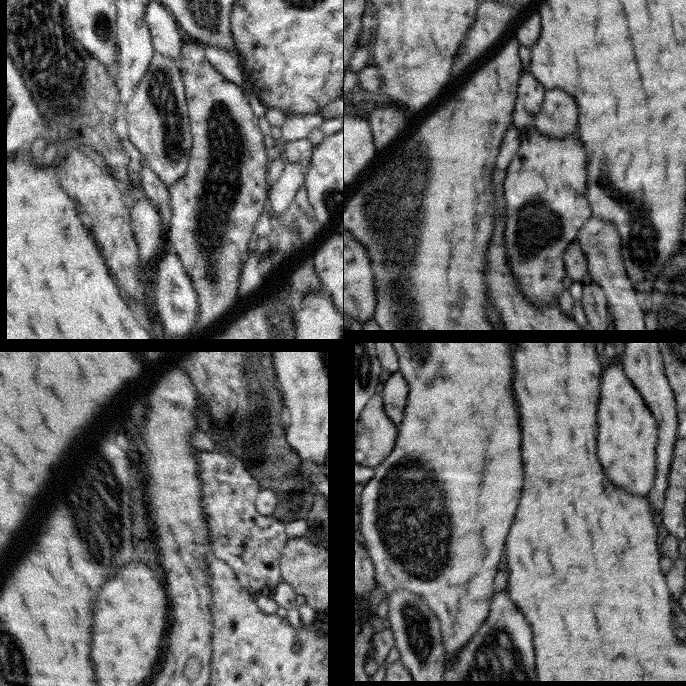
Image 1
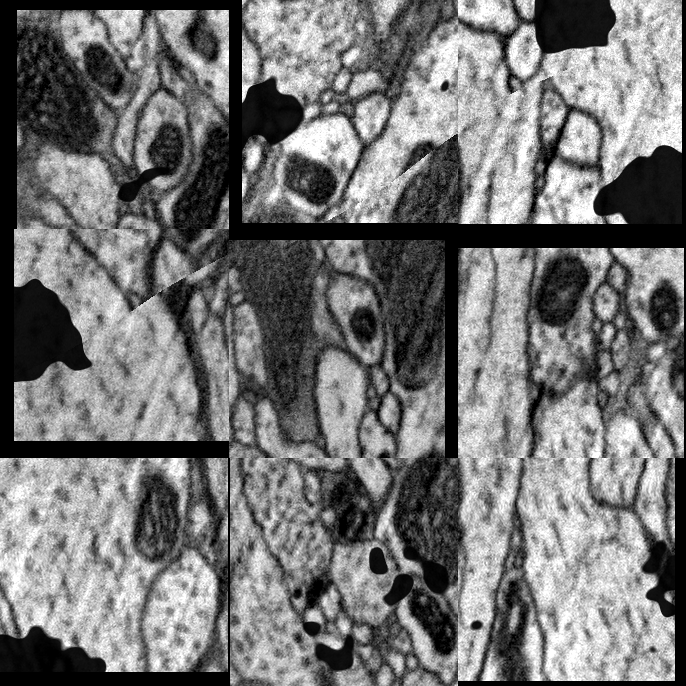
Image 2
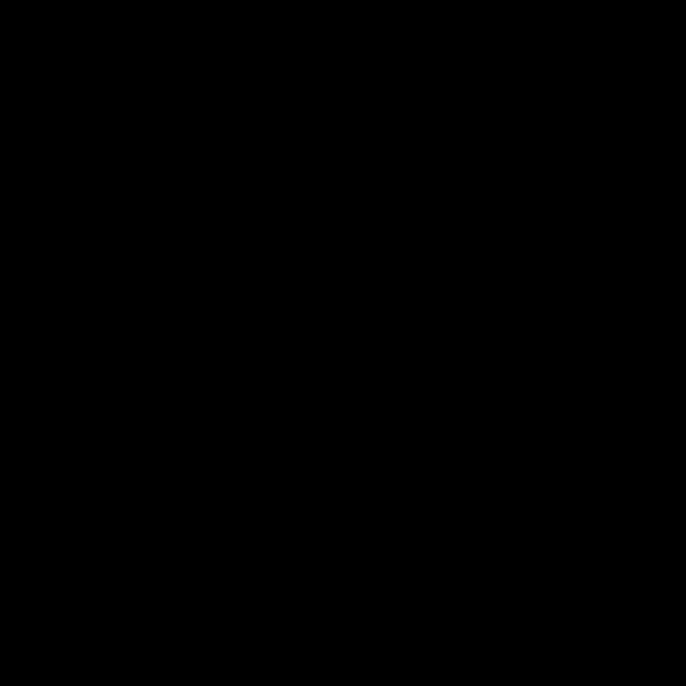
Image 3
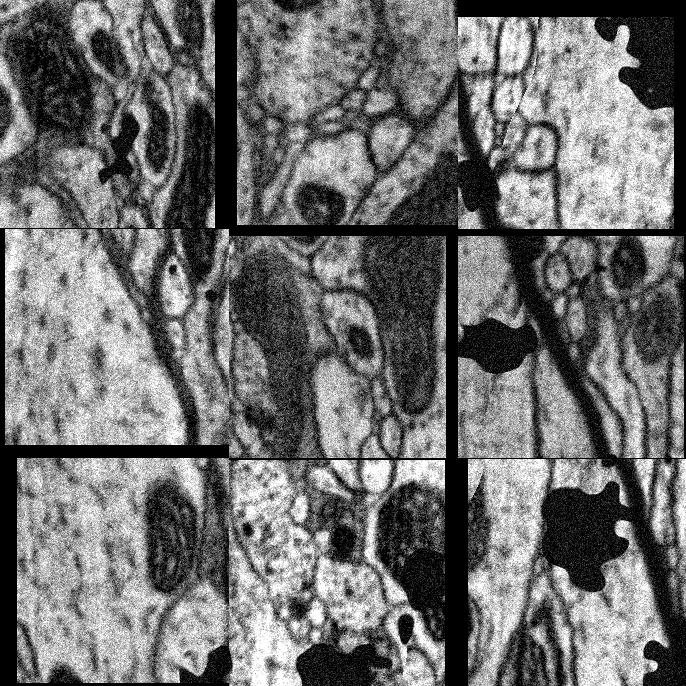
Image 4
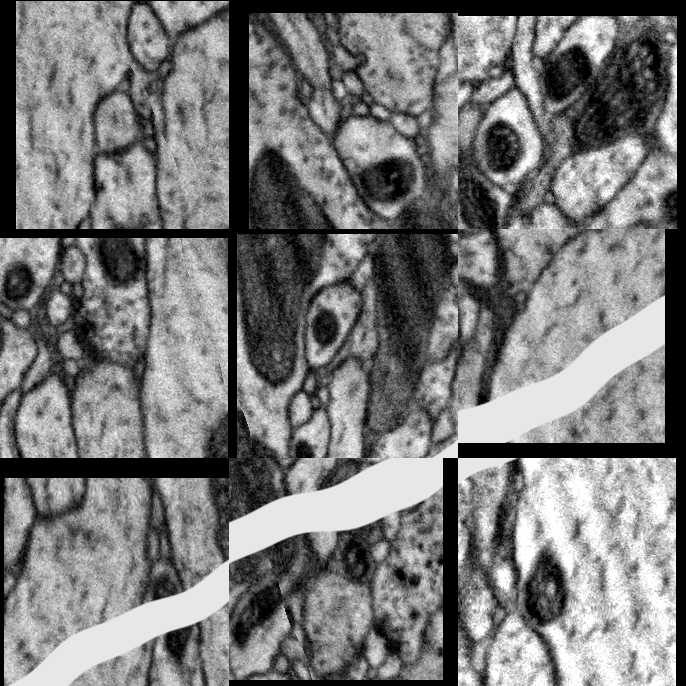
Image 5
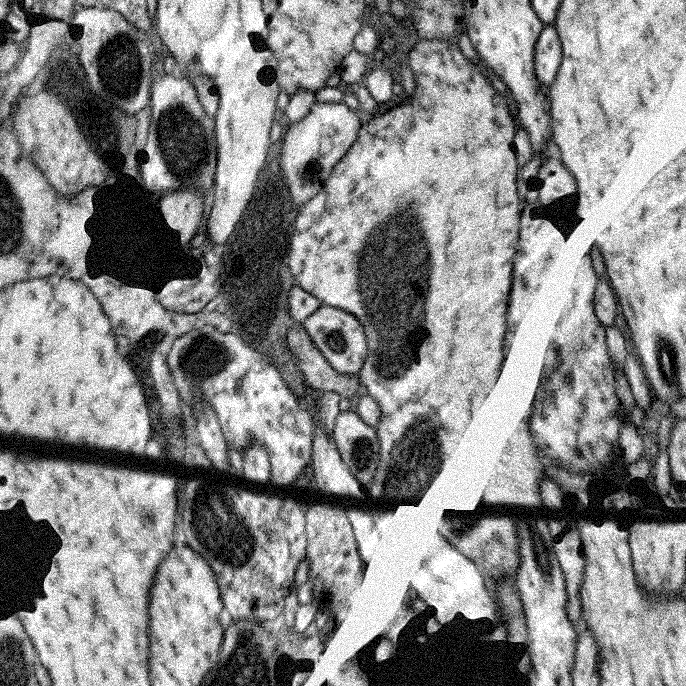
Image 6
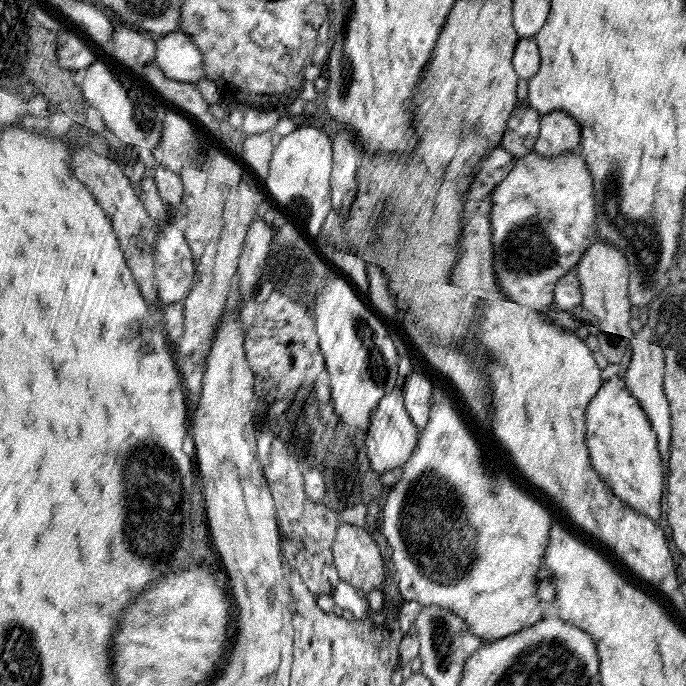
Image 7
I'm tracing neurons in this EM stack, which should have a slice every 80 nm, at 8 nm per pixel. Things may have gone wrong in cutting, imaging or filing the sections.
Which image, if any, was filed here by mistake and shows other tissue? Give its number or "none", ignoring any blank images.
none

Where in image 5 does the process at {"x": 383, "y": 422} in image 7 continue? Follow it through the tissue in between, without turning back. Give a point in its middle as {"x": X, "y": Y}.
{"x": 308, "y": 443}

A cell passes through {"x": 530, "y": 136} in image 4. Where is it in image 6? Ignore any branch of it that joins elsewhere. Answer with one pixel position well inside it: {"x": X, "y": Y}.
{"x": 554, "y": 184}

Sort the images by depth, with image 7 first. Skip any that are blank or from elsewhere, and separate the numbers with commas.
7, 1, 4, 2, 5, 6

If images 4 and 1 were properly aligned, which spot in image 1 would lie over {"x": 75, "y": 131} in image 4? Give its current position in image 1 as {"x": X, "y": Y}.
{"x": 77, "y": 126}

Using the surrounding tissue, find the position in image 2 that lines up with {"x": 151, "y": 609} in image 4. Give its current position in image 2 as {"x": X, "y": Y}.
{"x": 132, "y": 570}

